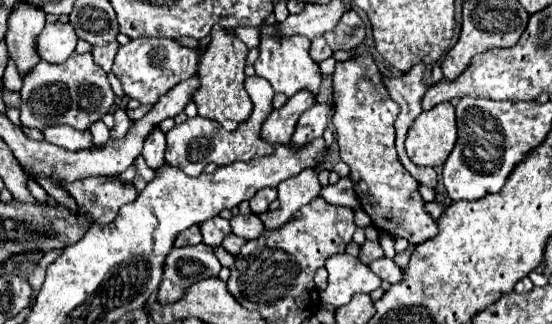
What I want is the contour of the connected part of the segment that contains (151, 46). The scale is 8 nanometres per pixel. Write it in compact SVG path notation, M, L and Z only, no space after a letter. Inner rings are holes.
M138 38L118 48L112 72L118 76L124 94L146 106L146 104L154 104L162 94L166 94L178 82L190 78L196 72L196 64L198 64L196 50L182 46L178 40Z

